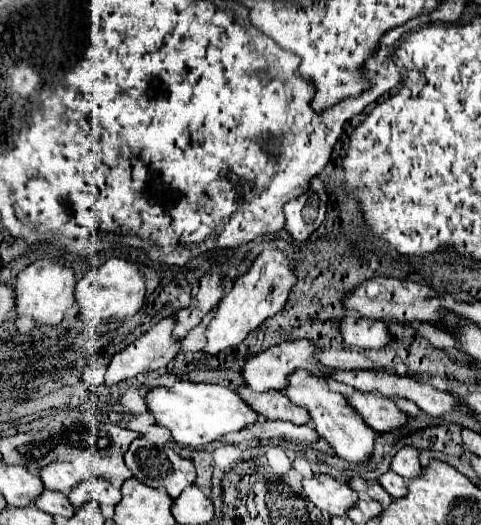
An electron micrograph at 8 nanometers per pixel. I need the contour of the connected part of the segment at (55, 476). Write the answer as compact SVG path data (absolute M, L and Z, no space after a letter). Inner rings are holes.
M53 462L51 466L45 466L41 470L41 480L47 490L69 494L73 490L75 482L75 468L69 462Z

